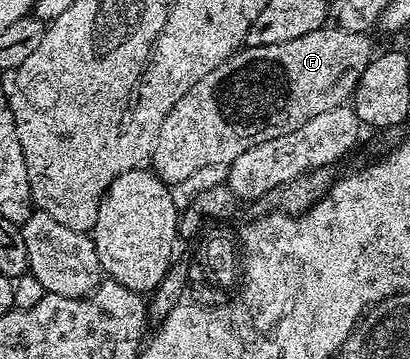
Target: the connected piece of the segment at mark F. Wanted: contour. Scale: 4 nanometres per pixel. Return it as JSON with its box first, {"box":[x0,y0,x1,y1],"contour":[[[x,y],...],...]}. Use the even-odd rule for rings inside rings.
{"box":[151,26,373,186],"contour":[[[325,26],[290,41],[241,47],[202,82],[194,82],[166,114],[152,152],[151,171],[174,186],[202,166],[229,166],[246,150],[298,130],[326,110],[347,105],[373,58],[372,38],[366,32]]]}

